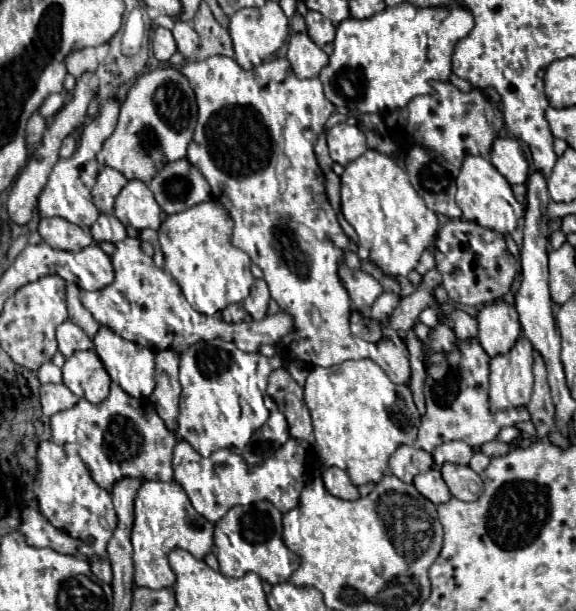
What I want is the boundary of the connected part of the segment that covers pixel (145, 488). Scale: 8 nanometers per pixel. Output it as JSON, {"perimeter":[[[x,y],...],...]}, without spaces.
{"perimeter":[[[143,481],[135,499],[135,523],[131,533],[135,585],[149,589],[165,589],[175,585],[175,574],[169,567],[169,553],[175,547],[189,551],[193,557],[203,559],[213,551],[213,523],[199,515],[187,493],[175,481]]]}

